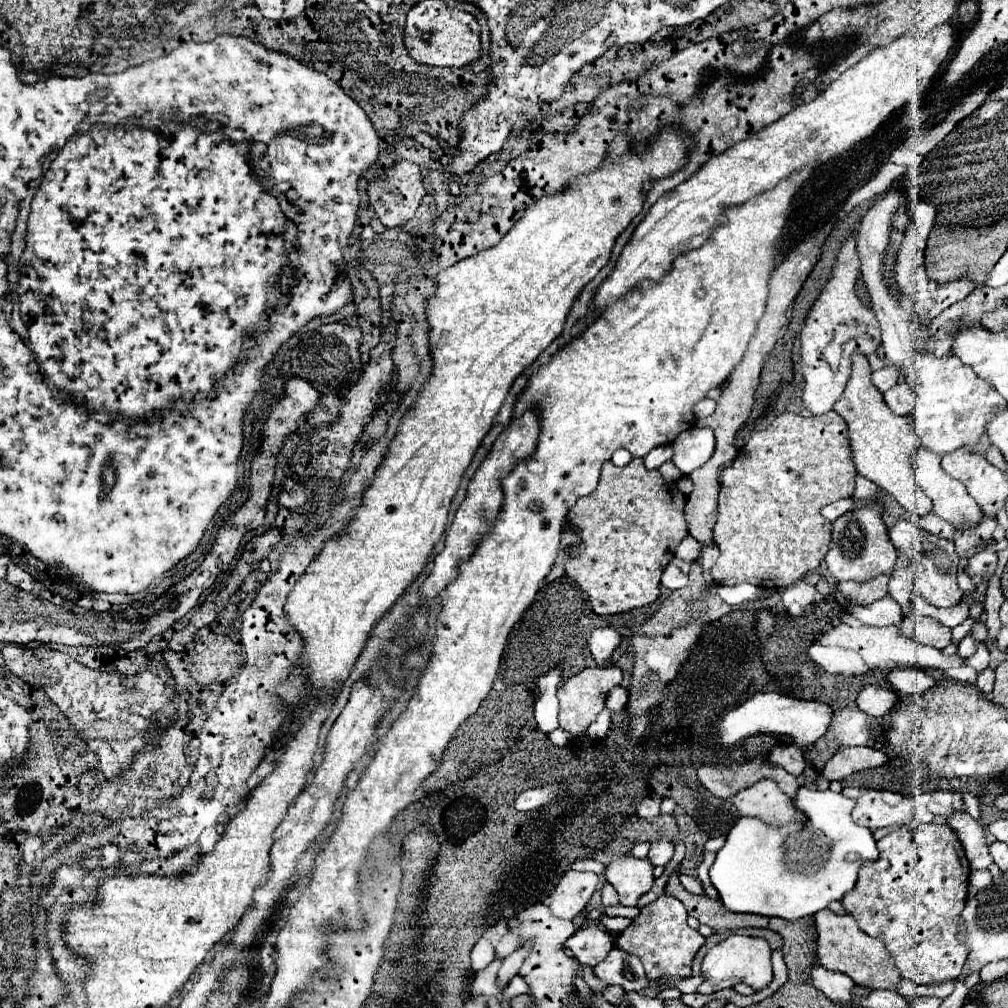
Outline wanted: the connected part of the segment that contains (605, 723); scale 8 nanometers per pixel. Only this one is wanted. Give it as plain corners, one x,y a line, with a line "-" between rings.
605,707
605,709
599,713
597,721
589,725
589,729
587,729
585,735
587,735
589,739
603,739
603,737
607,735
607,731
609,731
609,725
611,725
611,715
609,715
609,709

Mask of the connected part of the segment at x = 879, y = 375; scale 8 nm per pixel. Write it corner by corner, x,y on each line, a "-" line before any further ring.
879,369
873,373
873,385
877,385
877,389
881,393
891,389
891,385
895,385
895,381
897,381
897,375
893,369

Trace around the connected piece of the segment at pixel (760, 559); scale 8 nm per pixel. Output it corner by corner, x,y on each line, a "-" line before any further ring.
829,411
815,417
795,413
779,415
769,427
751,435
737,459
721,473
719,513
713,527
713,541
721,549
711,577
717,585
751,583
759,587
789,587
825,559
831,543
831,523
821,515
821,507
851,497
857,469
851,461
847,423
839,413

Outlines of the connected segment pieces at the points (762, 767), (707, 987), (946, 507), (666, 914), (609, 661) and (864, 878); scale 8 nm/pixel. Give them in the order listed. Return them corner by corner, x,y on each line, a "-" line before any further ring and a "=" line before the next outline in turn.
757,757
743,765
703,765
697,769
697,775
701,785
721,799
735,795
739,789
745,789
763,777
773,777
791,797
795,797
795,793
799,791
797,777
789,775
781,767
765,765
765,757
=
731,935
719,945
711,947
701,963
701,977
703,983
699,985
699,993
715,993
725,987
735,987
737,983
747,983
753,989
763,989
771,983
771,947
761,937
745,937
745,935
=
919,447
915,453
913,453
913,467
915,467
915,475
917,475
917,481
921,483
925,495
933,501
933,511
943,517
945,521
949,521
955,529
959,531
975,531
979,527
979,521
983,519
983,511
979,509
979,505
967,495
965,491
965,485
959,483
957,479
949,477
943,469
941,469
941,459
927,451
925,447
=
661,895
653,903
645,905
633,925
627,927
619,939
617,947
627,953
637,953
651,981
669,981
671,977
691,977
691,961
705,937
687,925
687,911
683,903
671,895
=
611,627
595,629
589,638
589,650
598,665
609,665
619,667
619,663
613,661
613,653
619,649
621,633
617,633
=
911,819
895,833
885,835
877,841
879,859
873,863
863,863
859,869
857,885
841,899
843,907
857,919
859,927
885,941
899,973
921,985
935,985
949,979
957,979
967,959
967,947
957,939
959,913
965,907
967,887
969,887
969,861
949,825
921,823

